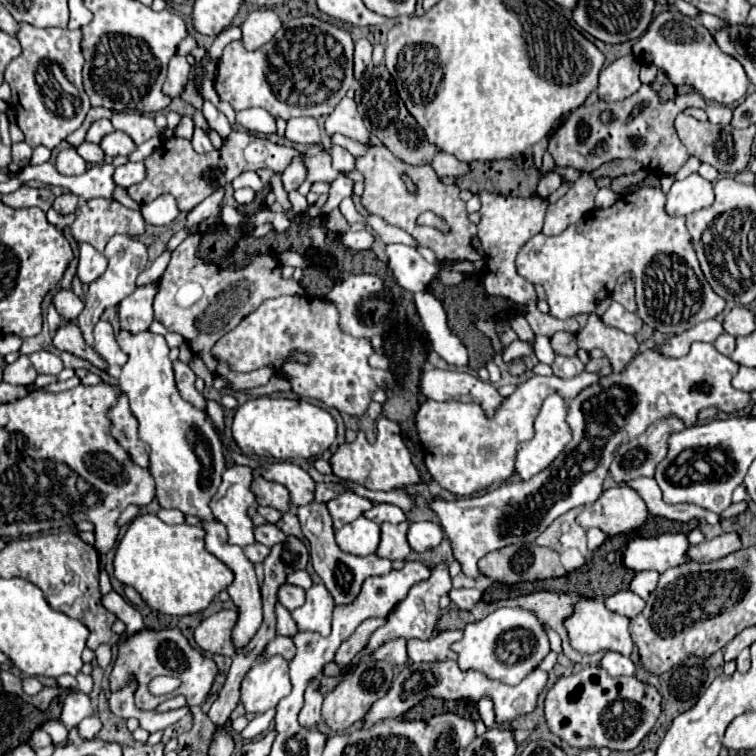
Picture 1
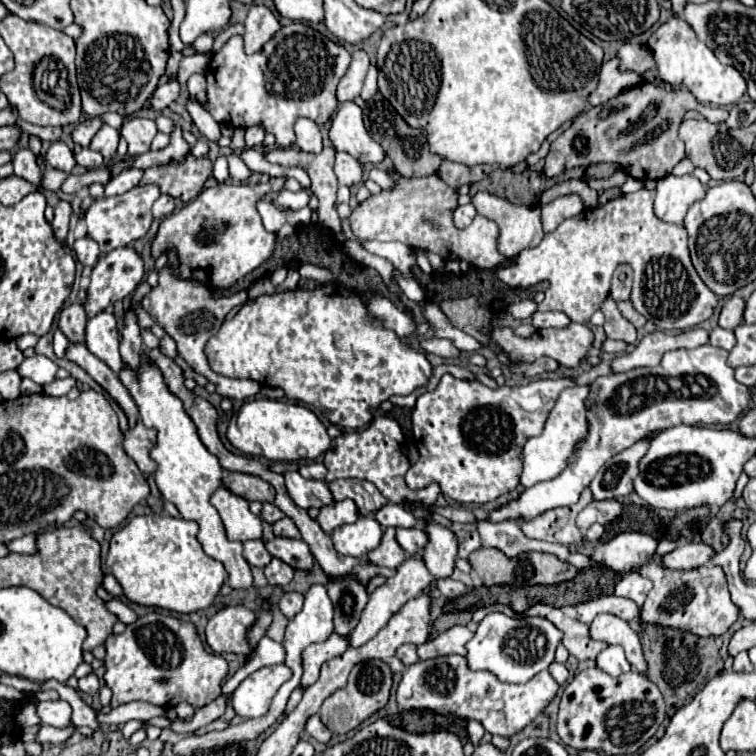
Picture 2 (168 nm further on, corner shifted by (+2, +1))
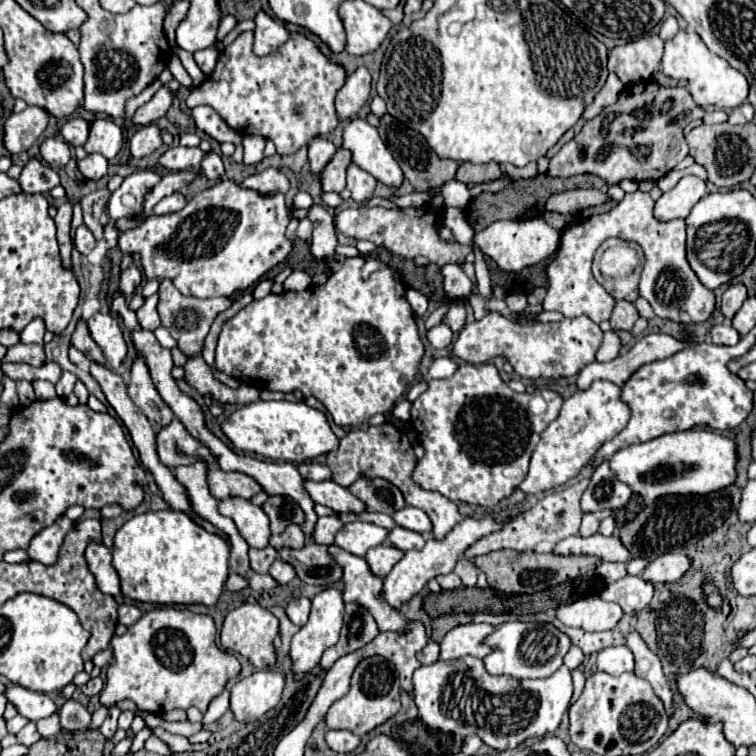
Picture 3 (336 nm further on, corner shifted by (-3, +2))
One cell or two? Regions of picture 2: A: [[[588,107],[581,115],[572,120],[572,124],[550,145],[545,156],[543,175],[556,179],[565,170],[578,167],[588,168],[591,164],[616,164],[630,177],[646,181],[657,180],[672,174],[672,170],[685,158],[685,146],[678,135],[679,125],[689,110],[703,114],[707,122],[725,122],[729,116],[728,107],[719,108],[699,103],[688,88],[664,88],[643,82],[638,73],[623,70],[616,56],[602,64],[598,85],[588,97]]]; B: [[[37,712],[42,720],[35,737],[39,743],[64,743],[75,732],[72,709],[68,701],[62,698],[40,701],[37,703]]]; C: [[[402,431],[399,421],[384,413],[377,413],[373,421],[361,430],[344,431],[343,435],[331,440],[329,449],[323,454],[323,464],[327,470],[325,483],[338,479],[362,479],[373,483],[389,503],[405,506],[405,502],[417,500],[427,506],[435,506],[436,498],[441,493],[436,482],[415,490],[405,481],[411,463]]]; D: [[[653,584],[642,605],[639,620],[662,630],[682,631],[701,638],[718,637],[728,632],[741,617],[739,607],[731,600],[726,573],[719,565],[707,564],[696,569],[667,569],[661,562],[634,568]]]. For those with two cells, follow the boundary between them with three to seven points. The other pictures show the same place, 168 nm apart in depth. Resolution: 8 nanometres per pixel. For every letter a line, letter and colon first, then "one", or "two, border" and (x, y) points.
A: two, border (642, 82), (635, 84), (601, 104), (588, 106)
B: two, border (42, 724), (58, 728), (65, 728), (73, 724)
C: one
D: one

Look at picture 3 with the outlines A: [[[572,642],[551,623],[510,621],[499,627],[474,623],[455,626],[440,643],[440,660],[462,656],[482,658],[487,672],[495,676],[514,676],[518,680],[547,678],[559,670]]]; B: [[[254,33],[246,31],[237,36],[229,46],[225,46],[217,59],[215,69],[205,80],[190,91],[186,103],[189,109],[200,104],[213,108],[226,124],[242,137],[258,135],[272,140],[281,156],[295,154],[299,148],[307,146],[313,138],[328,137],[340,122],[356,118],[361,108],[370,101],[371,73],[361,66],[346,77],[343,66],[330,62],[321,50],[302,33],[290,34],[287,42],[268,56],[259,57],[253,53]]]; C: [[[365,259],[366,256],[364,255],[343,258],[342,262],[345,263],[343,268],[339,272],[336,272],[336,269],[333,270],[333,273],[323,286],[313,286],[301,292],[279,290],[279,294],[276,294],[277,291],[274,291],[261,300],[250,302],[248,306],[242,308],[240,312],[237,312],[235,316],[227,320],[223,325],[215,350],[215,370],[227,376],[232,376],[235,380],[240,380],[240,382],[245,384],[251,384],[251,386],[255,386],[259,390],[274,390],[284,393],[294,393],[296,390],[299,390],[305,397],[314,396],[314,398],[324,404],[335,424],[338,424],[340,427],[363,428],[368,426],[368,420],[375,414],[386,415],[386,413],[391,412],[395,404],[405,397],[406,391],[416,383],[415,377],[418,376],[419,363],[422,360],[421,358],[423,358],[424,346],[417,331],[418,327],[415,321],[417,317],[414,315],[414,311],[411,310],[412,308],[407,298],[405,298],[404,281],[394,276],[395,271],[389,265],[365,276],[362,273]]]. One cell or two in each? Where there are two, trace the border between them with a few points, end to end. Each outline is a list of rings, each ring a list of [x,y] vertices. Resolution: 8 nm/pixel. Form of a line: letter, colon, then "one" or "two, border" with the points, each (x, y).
A: two, border (496, 627), (483, 641), (491, 649), (491, 652), (483, 659)
B: two, border (346, 77), (344, 84), (338, 90), (334, 99), (334, 109), (340, 121)
C: one

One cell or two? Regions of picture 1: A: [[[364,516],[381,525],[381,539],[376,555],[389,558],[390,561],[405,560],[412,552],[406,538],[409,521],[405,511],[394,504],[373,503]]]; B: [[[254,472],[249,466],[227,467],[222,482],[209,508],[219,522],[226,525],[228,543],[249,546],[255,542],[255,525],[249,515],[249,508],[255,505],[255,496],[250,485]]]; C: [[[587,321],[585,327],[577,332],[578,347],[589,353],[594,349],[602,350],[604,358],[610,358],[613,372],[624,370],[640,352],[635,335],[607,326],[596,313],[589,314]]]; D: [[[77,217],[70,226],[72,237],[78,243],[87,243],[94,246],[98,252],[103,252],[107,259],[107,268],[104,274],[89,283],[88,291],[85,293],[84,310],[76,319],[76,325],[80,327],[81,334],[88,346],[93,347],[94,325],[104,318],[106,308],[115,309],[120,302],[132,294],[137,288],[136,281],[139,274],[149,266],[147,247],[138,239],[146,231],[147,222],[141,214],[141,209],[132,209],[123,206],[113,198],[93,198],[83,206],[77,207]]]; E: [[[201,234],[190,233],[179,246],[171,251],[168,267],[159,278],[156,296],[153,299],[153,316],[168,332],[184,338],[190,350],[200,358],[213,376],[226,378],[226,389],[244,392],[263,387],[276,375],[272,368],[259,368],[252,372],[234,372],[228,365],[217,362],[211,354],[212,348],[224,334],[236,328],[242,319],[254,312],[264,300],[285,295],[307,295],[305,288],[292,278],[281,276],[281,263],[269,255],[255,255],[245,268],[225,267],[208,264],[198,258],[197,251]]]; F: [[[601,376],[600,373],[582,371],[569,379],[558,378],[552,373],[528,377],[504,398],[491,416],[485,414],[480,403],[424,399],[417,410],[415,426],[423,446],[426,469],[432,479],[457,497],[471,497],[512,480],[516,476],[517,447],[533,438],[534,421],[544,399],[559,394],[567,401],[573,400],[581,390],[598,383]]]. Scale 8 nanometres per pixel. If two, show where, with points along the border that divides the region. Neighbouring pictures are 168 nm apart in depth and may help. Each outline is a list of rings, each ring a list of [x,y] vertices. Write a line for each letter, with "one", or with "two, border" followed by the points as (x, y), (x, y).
A: two, border (407, 521), (397, 523), (384, 521), (380, 524)
B: one
C: one
D: two, border (137, 238), (117, 233), (104, 246), (103, 251)
E: one
F: one

